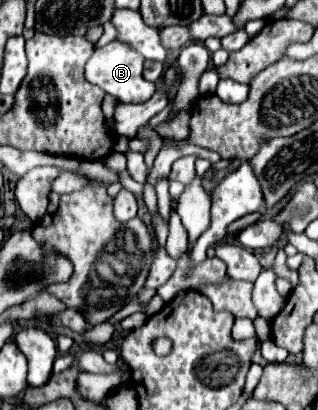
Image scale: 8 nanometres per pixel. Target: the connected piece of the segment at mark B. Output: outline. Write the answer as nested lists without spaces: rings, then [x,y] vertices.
[[[110,41],[106,47],[96,49],[90,61],[86,63],[86,79],[102,87],[106,93],[114,95],[120,103],[146,103],[154,95],[156,85],[142,77],[142,63],[144,57],[132,47],[120,41]]]

